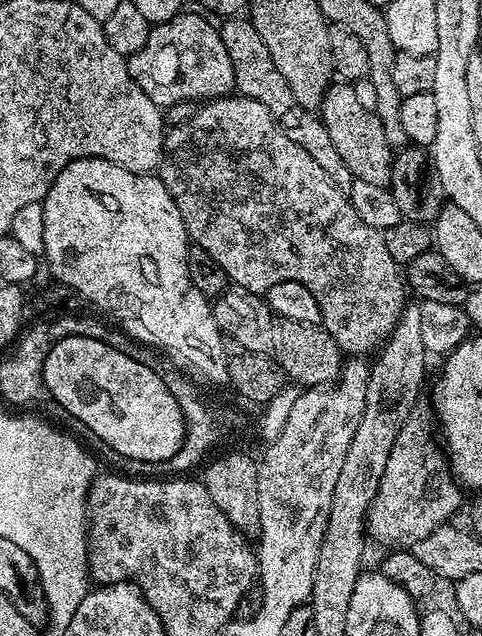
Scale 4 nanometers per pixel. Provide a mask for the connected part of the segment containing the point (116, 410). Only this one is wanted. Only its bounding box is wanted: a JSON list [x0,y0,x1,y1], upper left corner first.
[43,337,185,461]

